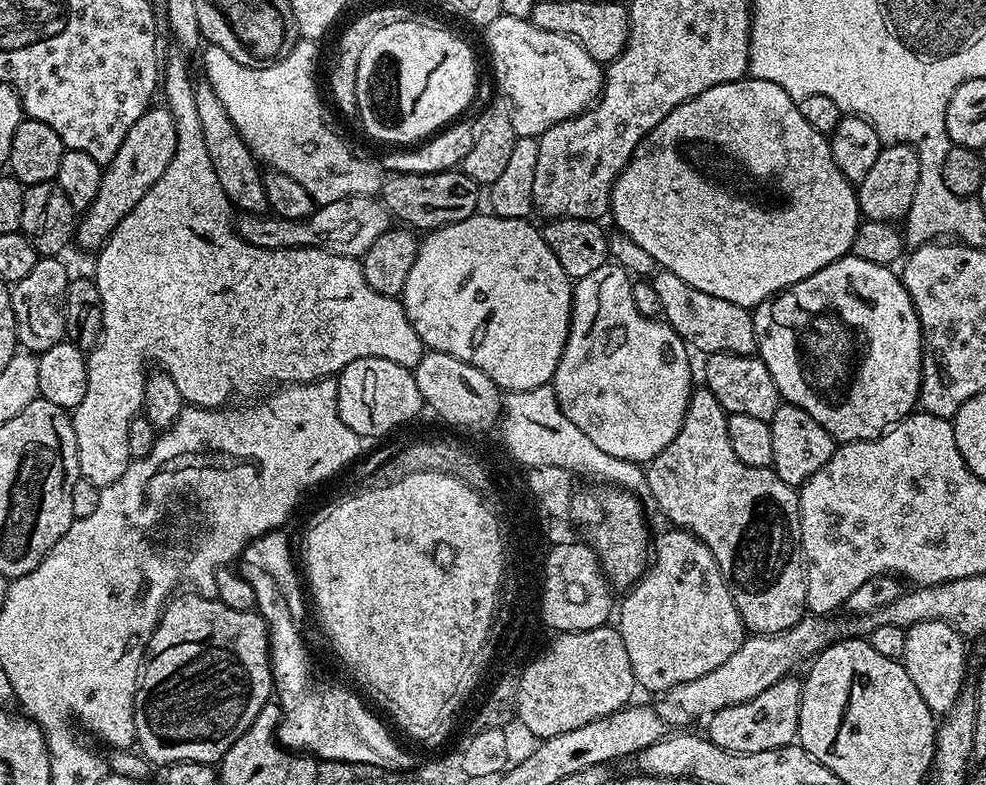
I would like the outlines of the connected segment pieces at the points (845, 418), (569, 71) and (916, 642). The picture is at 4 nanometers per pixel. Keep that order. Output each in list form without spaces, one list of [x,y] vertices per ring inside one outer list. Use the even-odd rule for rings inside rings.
[[[849,254],[840,260],[830,262],[822,270],[810,274],[810,278],[802,278],[802,282],[783,288],[775,296],[767,296],[761,304],[751,309],[756,335],[756,351],[766,370],[770,370],[770,378],[774,378],[781,397],[789,404],[802,406],[802,410],[806,410],[806,414],[810,414],[810,418],[814,418],[814,422],[818,422],[818,426],[822,426],[837,442],[849,444],[855,440],[873,440],[875,436],[882,435],[892,425],[909,416],[920,399],[924,335],[920,329],[920,319],[914,310],[914,302],[906,290],[903,279],[897,273],[895,276],[892,271],[889,265],[866,262],[862,258]]]
[[[501,14],[484,29],[484,40],[492,55],[492,72],[503,99],[512,109],[517,136],[539,138],[550,126],[577,116],[592,107],[602,87],[602,65],[574,38],[538,30],[531,19]]]
[[[923,620],[906,630],[906,650],[902,663],[906,674],[910,674],[910,682],[918,686],[922,702],[926,702],[934,714],[949,712],[960,693],[965,691],[964,671],[968,668],[968,656],[964,653],[964,644],[965,637],[941,620]]]

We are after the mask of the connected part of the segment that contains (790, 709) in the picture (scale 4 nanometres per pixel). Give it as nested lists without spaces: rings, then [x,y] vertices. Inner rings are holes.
[[[785,678],[774,682],[770,690],[762,690],[758,698],[750,698],[738,706],[723,708],[707,717],[707,739],[727,752],[758,754],[758,750],[774,750],[797,739],[800,730],[800,689],[799,679]]]

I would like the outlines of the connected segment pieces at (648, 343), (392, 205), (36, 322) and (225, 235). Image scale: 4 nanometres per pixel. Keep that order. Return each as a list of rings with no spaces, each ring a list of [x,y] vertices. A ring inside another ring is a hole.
[[[611,262],[598,266],[598,270],[586,274],[586,278],[575,281],[572,290],[570,330],[566,338],[566,346],[562,350],[562,358],[558,358],[558,366],[554,370],[550,383],[558,398],[558,406],[562,410],[562,414],[566,414],[566,418],[570,418],[570,422],[574,422],[574,426],[578,426],[578,430],[582,430],[582,434],[586,434],[586,438],[590,438],[590,442],[594,442],[594,446],[598,446],[598,450],[606,450],[606,454],[614,454],[614,458],[622,458],[644,466],[655,456],[662,454],[662,450],[666,450],[666,446],[670,446],[670,442],[674,442],[674,434],[678,434],[678,430],[686,418],[686,410],[694,391],[694,383],[692,384],[692,364],[688,361],[688,355],[690,355],[688,345],[663,319],[638,314],[638,306],[634,306],[633,283],[633,277],[623,266]]]
[[[462,170],[435,172],[434,174],[392,174],[384,181],[384,187],[378,193],[384,207],[401,225],[409,229],[424,228],[431,230],[441,228],[454,222],[462,222],[477,211],[476,203],[481,203],[481,185],[474,182]]]
[[[45,256],[37,259],[34,270],[12,288],[12,305],[16,323],[16,342],[21,349],[33,354],[50,350],[50,346],[65,339],[66,294],[70,273],[63,259]]]
[[[172,52],[168,56],[168,64],[163,65],[162,68],[162,92],[164,88],[164,96],[166,101],[166,107],[168,113],[176,119],[176,153],[174,158],[170,158],[170,166],[166,166],[166,174],[162,174],[162,178],[158,178],[158,182],[154,182],[154,186],[150,186],[150,190],[146,190],[146,198],[142,198],[142,202],[138,202],[138,206],[134,206],[134,210],[130,210],[130,214],[126,214],[126,218],[122,218],[122,222],[118,222],[118,226],[110,234],[110,238],[104,244],[103,248],[99,249],[98,255],[100,256],[96,260],[96,273],[94,273],[94,279],[98,286],[98,294],[102,298],[102,310],[104,311],[104,332],[100,335],[100,341],[96,344],[96,347],[91,352],[87,353],[86,359],[88,362],[88,381],[86,382],[86,398],[82,398],[82,402],[71,413],[72,425],[74,426],[74,434],[76,435],[76,441],[78,442],[78,462],[80,463],[80,474],[83,479],[94,482],[101,486],[105,484],[112,484],[118,478],[122,478],[122,474],[130,463],[130,446],[128,445],[128,439],[130,438],[130,426],[132,421],[137,416],[141,415],[144,406],[144,382],[146,379],[146,369],[148,363],[153,360],[153,365],[159,366],[163,371],[170,374],[170,378],[174,378],[174,386],[178,386],[178,390],[182,394],[182,398],[189,405],[198,408],[219,408],[223,409],[225,405],[229,403],[228,395],[231,392],[241,392],[242,395],[248,396],[251,392],[256,392],[260,388],[260,380],[273,380],[273,385],[287,386],[291,383],[294,384],[311,384],[318,380],[325,378],[332,378],[339,374],[346,366],[350,366],[350,362],[354,362],[358,358],[390,358],[390,362],[398,362],[398,366],[403,368],[415,369],[418,366],[418,362],[422,362],[422,358],[425,354],[425,346],[422,342],[422,338],[418,338],[418,334],[414,330],[414,326],[410,326],[410,322],[406,318],[404,313],[404,305],[397,297],[387,296],[386,294],[380,294],[377,290],[374,290],[366,278],[363,276],[363,266],[359,259],[354,257],[343,257],[342,254],[336,254],[328,251],[327,249],[320,249],[316,247],[309,248],[286,248],[286,249],[260,249],[258,246],[251,245],[250,242],[246,242],[240,237],[239,233],[234,230],[234,216],[232,218],[232,212],[234,213],[234,205],[228,201],[228,195],[226,190],[222,190],[222,186],[218,183],[218,174],[214,174],[214,162],[210,162],[210,154],[206,154],[206,138],[202,138],[202,122],[198,122],[198,105],[194,103],[194,94],[196,93],[196,84],[194,79],[192,80],[192,68],[188,65],[188,60],[180,52]]]

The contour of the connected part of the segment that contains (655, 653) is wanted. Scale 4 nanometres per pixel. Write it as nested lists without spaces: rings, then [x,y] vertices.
[[[668,530],[654,540],[654,559],[647,569],[646,575],[635,586],[627,589],[624,601],[619,601],[618,631],[622,642],[626,642],[626,654],[630,658],[630,666],[634,670],[634,678],[641,689],[663,694],[674,686],[690,682],[694,678],[702,678],[702,674],[710,674],[710,670],[718,670],[734,650],[742,646],[746,638],[746,629],[738,614],[738,606],[734,606],[734,598],[730,594],[727,582],[724,581],[718,562],[714,562],[714,554],[692,532]]]

